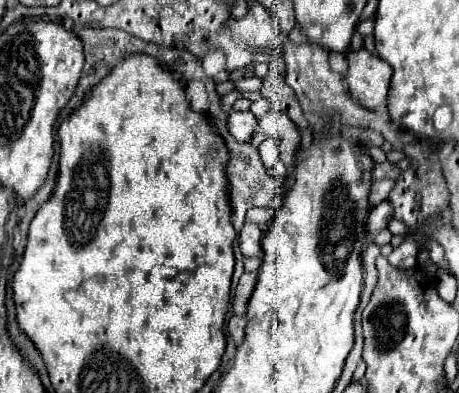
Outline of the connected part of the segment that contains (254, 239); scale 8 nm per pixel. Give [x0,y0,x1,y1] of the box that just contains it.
[238,223,262,259]

